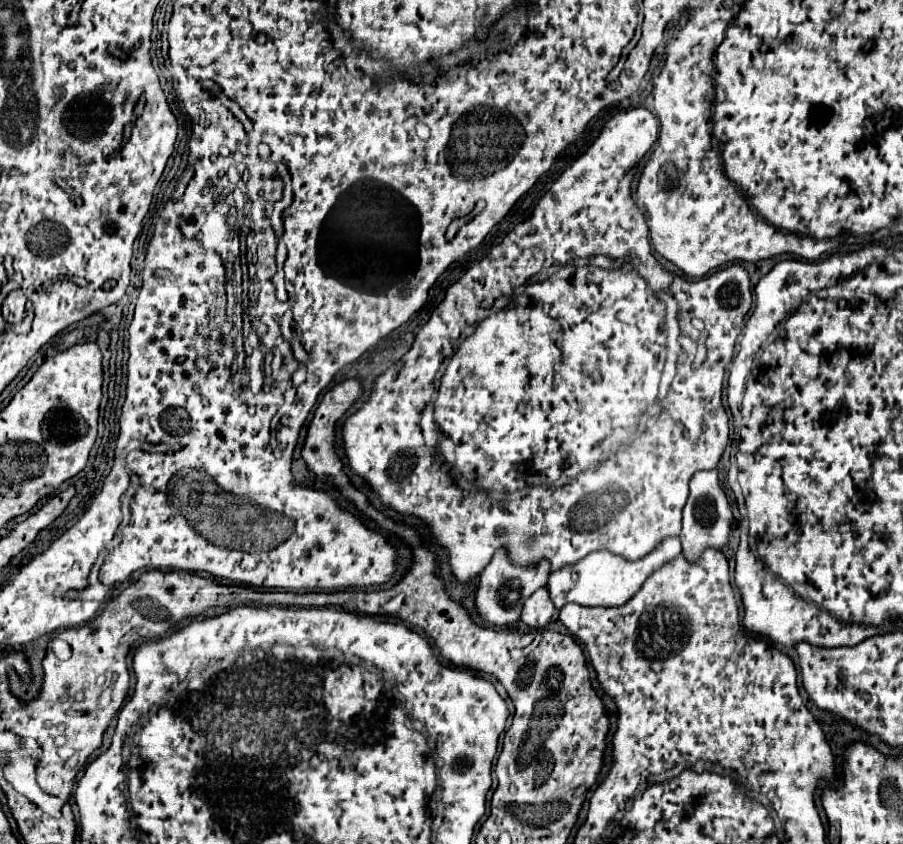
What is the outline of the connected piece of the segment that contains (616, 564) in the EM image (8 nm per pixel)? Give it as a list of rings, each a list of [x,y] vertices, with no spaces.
[[[665,538],[657,550],[651,550],[645,558],[629,562],[623,556],[617,556],[609,550],[597,550],[587,554],[583,560],[575,562],[573,566],[565,566],[549,576],[549,592],[555,608],[565,606],[567,602],[575,602],[581,606],[623,606],[633,594],[643,586],[645,578],[653,574],[659,566],[669,562],[681,552],[679,538]]]

